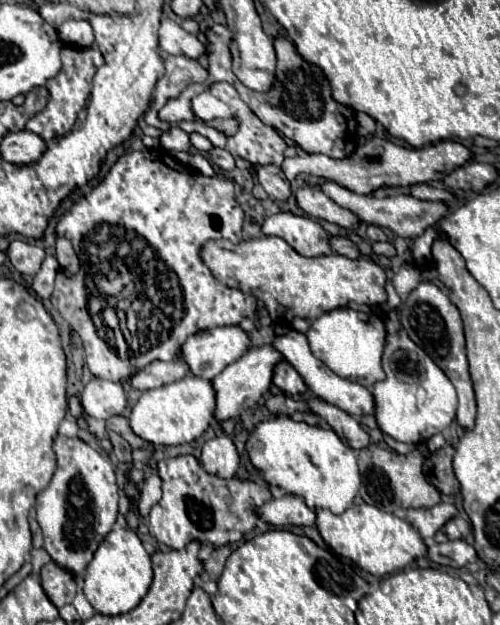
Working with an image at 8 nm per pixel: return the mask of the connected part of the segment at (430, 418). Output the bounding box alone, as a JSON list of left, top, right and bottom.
[372,345,456,445]

